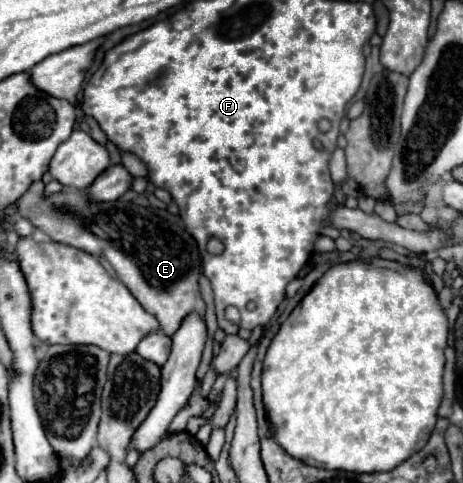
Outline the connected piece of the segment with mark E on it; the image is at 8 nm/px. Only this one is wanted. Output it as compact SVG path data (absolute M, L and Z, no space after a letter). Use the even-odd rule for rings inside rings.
M34 182L16 202L18 214L28 218L56 242L74 246L88 254L106 256L118 278L128 286L144 310L158 318L166 336L174 336L190 312L204 318L206 304L198 288L200 252L180 220L162 220L148 208L124 200L114 204L92 202L86 194L70 188L64 188L52 198L42 198L42 192L44 182Z

